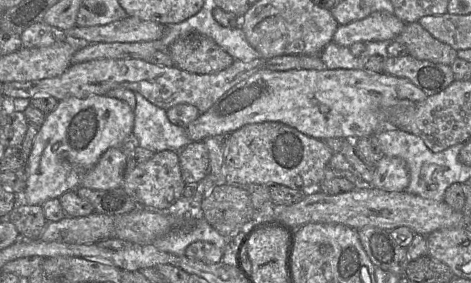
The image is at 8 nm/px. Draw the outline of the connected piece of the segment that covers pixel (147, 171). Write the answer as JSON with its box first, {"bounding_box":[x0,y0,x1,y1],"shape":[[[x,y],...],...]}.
{"bounding_box":[122,150,184,211],"shape":[[[164,150],[154,153],[148,161],[137,163],[132,171],[125,172],[122,187],[135,201],[137,208],[161,211],[167,210],[181,197],[184,186],[178,152]]]}

